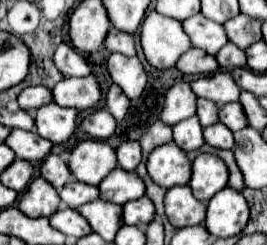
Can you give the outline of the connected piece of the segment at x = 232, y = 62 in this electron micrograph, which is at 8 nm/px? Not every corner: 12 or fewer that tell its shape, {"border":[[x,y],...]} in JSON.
{"border":[[225,44],[215,60],[221,68],[231,70],[245,66],[245,52],[235,44]]}

